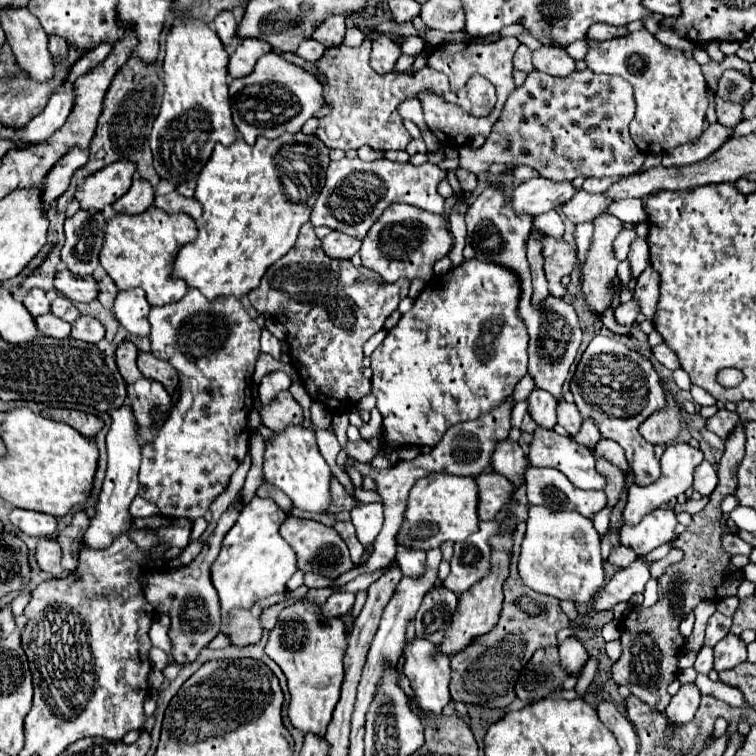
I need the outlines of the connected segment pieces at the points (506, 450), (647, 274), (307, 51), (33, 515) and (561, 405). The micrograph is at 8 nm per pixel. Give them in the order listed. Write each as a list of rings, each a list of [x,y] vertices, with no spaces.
[[[503,439],[497,443],[491,455],[491,467],[495,473],[507,477],[515,487],[513,491],[517,491],[519,485],[525,483],[525,469],[529,467],[529,461],[525,457],[523,447],[517,441]]]
[[[647,267],[641,277],[637,279],[637,287],[633,291],[633,299],[639,301],[641,313],[653,321],[655,309],[657,309],[657,299],[659,299],[659,273]]]
[[[307,39],[307,41],[303,41],[293,53],[295,53],[297,57],[305,59],[305,61],[317,61],[317,59],[323,55],[323,51],[325,51],[325,47],[323,47],[321,43],[317,43],[317,41],[313,41],[313,39]]]
[[[13,509],[9,513],[9,519],[15,527],[19,527],[23,533],[31,537],[49,537],[57,531],[57,521],[55,517],[47,513],[37,513],[37,511],[27,511],[27,509]]]
[[[567,401],[557,403],[557,419],[559,419],[559,425],[571,433],[571,437],[577,435],[577,431],[581,429],[581,423],[583,423],[575,403],[567,403]]]

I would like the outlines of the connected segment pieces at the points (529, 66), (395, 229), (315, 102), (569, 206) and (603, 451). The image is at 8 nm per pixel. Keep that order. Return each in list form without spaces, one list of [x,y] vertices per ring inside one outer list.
[[[521,45],[521,47],[515,51],[513,65],[515,65],[515,69],[525,71],[525,73],[531,73],[531,71],[533,71],[533,63],[531,63],[531,51],[529,51],[525,45]]]
[[[396,203],[387,207],[383,215],[375,221],[361,245],[361,261],[365,267],[377,271],[387,283],[393,283],[401,277],[407,279],[431,279],[433,263],[449,253],[453,237],[443,215],[423,211],[419,207]]]
[[[267,53],[255,63],[251,75],[243,79],[231,79],[229,83],[233,123],[247,145],[255,143],[255,137],[259,135],[267,139],[277,139],[285,131],[299,133],[303,123],[323,107],[321,93],[323,87],[313,75],[275,53]]]
[[[577,191],[567,203],[563,203],[561,211],[571,223],[593,221],[599,213],[603,213],[611,205],[611,199],[605,195],[591,195],[587,191]]]
[[[601,439],[601,441],[597,443],[597,447],[595,447],[595,459],[599,459],[599,457],[611,461],[615,467],[621,469],[623,475],[627,475],[629,465],[627,465],[625,453],[623,453],[623,449],[621,449],[615,441],[611,441],[611,439]]]

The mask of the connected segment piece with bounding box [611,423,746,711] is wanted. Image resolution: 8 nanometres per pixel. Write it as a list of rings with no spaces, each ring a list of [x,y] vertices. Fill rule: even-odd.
[[[743,423],[735,427],[735,431],[725,441],[725,453],[719,461],[719,485],[709,495],[709,503],[705,509],[693,515],[693,521],[687,529],[673,539],[673,547],[681,549],[683,561],[673,563],[665,569],[665,573],[657,579],[659,583],[659,601],[647,611],[631,611],[623,621],[621,645],[623,653],[613,663],[611,675],[617,685],[629,687],[629,691],[639,697],[643,703],[653,709],[665,711],[671,695],[667,693],[667,685],[677,677],[677,659],[683,653],[685,639],[679,635],[677,627],[701,601],[715,601],[715,597],[729,597],[737,593],[737,587],[745,579],[741,569],[731,565],[731,555],[721,547],[721,501],[731,495],[737,487],[737,471],[745,455],[746,437],[743,435]]]

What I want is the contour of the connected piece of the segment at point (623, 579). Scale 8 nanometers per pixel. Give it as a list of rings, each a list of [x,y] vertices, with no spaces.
[[[635,559],[629,567],[619,569],[609,583],[601,591],[597,591],[595,601],[591,601],[591,609],[595,613],[609,611],[621,601],[629,601],[631,595],[643,593],[645,583],[649,581],[649,565]]]

